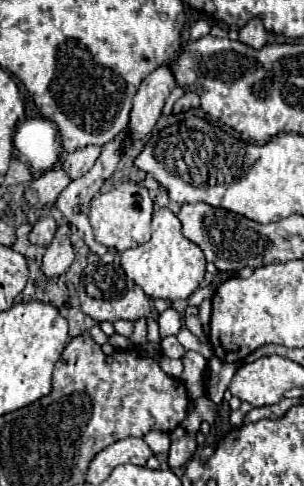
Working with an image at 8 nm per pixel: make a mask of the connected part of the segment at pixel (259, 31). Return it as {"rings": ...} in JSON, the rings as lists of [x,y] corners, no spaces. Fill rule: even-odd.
{"rings":[[[252,18],[252,20],[240,30],[240,38],[238,38],[238,40],[244,42],[244,44],[248,44],[248,46],[252,46],[254,50],[260,50],[262,46],[266,46],[266,44],[268,44],[268,32],[266,32],[262,20],[260,20],[260,18]]]}

